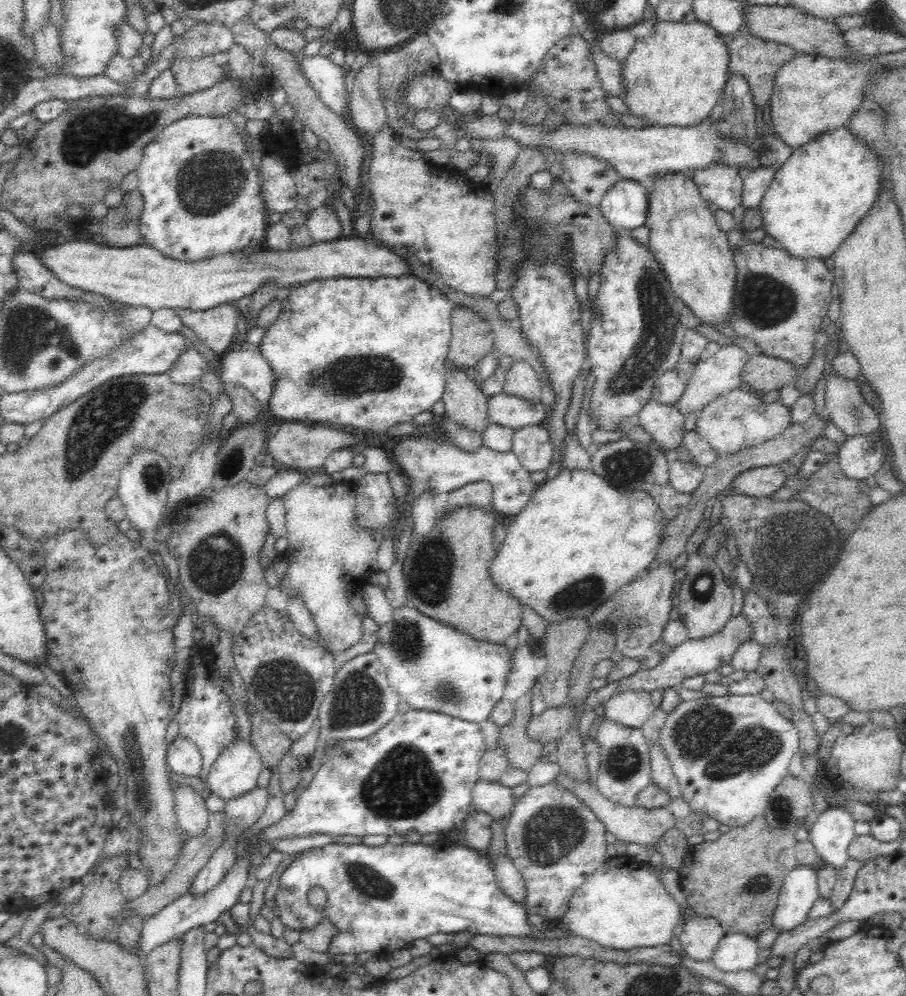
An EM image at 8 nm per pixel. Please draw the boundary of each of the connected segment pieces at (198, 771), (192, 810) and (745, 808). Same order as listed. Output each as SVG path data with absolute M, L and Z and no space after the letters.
M178 737L169 744L167 766L171 773L180 778L204 776L206 770L200 750L192 741Z
M190 786L174 790L178 824L189 837L199 837L208 829L210 812L202 794L196 794Z
M761 695L700 697L683 700L666 714L658 734L658 744L670 762L680 793L692 812L708 816L720 825L742 827L767 810L774 790L789 776L789 764L799 749L799 736L793 722L782 717L772 702Z

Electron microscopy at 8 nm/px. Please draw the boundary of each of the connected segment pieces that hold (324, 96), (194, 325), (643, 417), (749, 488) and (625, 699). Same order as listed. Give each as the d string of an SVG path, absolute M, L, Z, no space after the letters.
M316 54L298 55L299 70L310 86L316 89L322 102L350 124L346 111L346 85L344 85L343 68L333 64L327 56Z
M231 303L198 312L178 309L176 315L217 357L236 345L239 312Z
M648 400L636 416L639 425L661 448L674 450L680 446L684 434L684 415L674 405Z
M768 465L745 470L730 480L728 489L734 495L765 498L776 492L788 475L778 465Z
M643 690L619 692L605 702L605 718L628 728L641 728L655 707Z

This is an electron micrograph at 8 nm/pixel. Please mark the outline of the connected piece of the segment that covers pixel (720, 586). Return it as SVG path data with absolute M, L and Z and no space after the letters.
M698 552L683 566L686 576L674 590L674 605L678 608L679 618L688 629L688 639L700 640L719 633L732 616L732 591L724 580L720 567L712 559L702 557Z

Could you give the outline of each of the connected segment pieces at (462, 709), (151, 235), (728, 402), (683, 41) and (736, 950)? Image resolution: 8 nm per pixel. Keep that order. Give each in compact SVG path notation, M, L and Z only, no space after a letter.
M401 606L393 611L390 622L380 626L377 631L374 652L387 670L387 677L393 691L401 702L416 710L434 710L454 718L479 723L489 718L494 705L504 694L504 676L510 672L512 652L505 645L474 641L466 633L440 621L436 621L416 610Z
M227 114L180 118L152 138L135 170L139 178L137 190L144 201L138 218L144 244L178 262L200 262L216 255L252 251L262 244L268 227L268 208L261 196L259 169L254 168L252 153L245 142Z
M750 388L734 389L710 402L698 413L694 433L708 443L718 456L726 456L742 449L763 445L782 434L790 425L790 410L776 396L767 399Z
M656 21L652 29L642 38L638 38L622 63L620 81L624 94L620 96L628 113L643 123L643 126L689 127L699 125L719 106L729 77L727 65L728 49L724 45L724 36L718 35L710 25L700 21L678 23Z
M725 934L714 950L711 961L724 972L750 970L758 962L756 938L745 934Z

